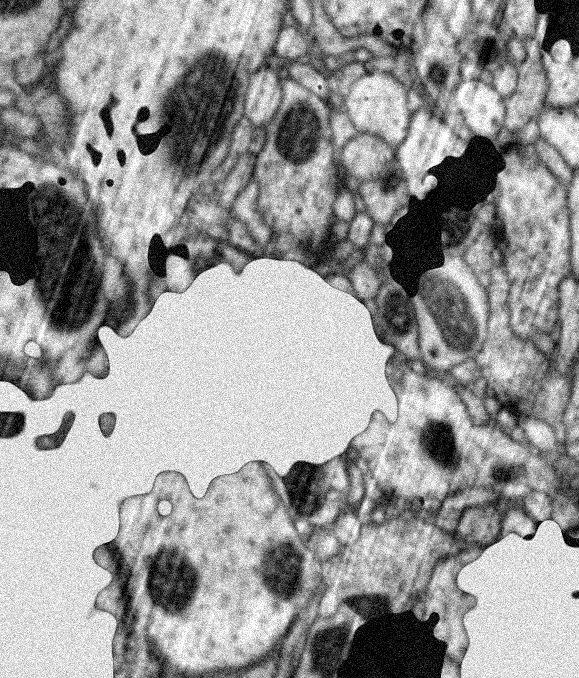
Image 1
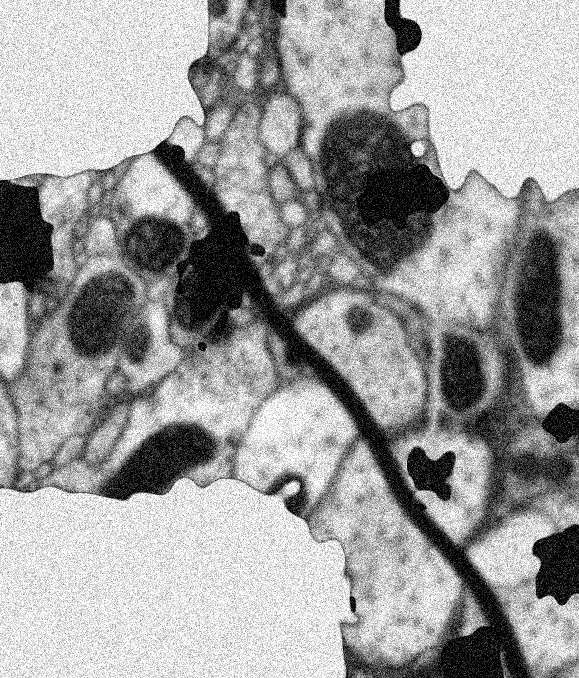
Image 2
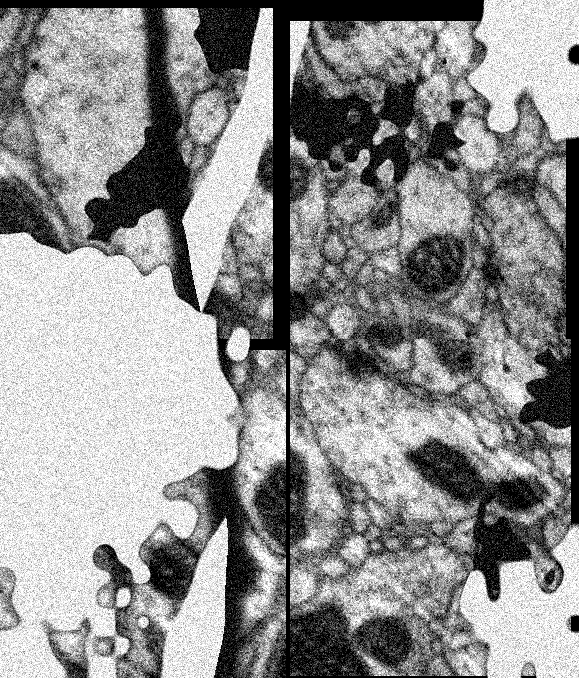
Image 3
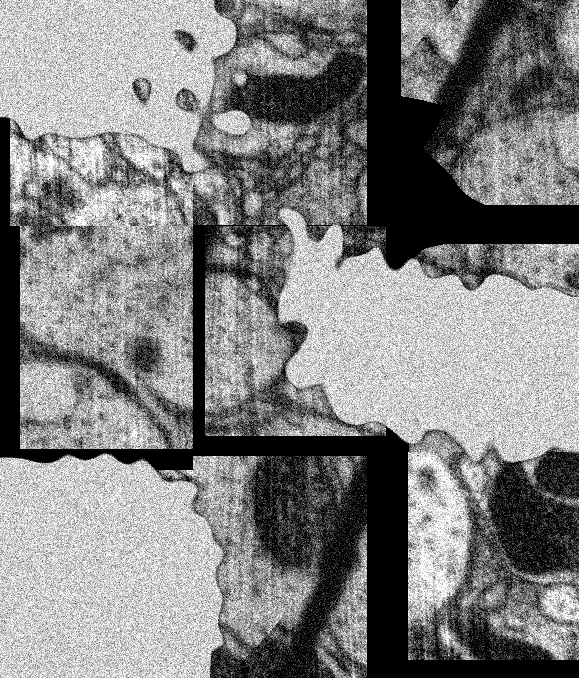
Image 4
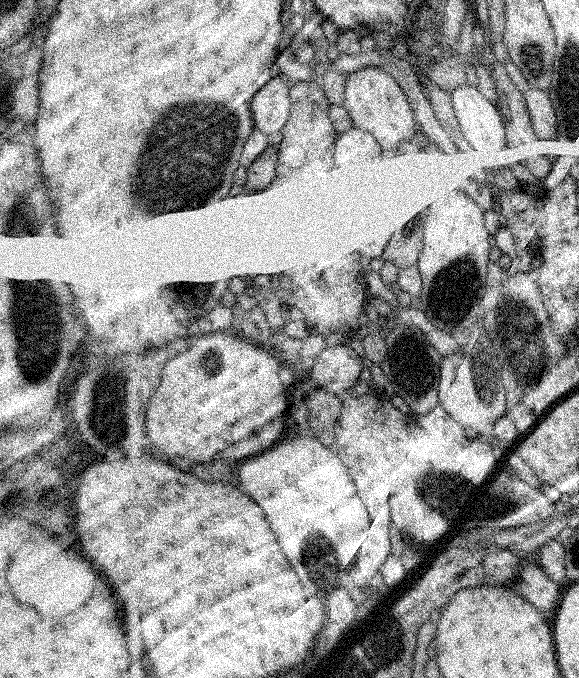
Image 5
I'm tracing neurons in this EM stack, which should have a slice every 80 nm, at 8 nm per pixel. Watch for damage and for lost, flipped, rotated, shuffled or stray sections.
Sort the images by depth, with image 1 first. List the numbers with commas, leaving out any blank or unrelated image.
1, 3, 4, 5, 2

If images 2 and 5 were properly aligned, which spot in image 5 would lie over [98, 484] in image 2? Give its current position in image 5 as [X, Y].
[493, 504]

